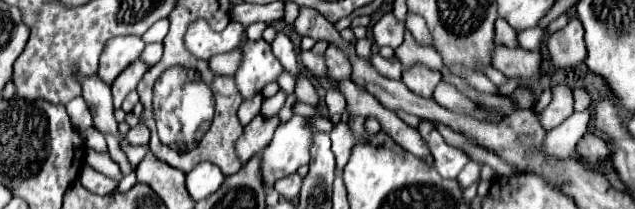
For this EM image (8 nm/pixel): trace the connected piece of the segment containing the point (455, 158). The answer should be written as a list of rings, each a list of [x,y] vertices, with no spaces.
[[[422,121],[416,131],[420,133],[420,137],[424,139],[426,147],[430,149],[432,157],[434,157],[434,165],[438,167],[436,171],[446,177],[446,179],[456,179],[456,175],[462,171],[462,167],[470,161],[468,155],[452,145],[448,145],[442,135],[434,129],[432,123]]]

